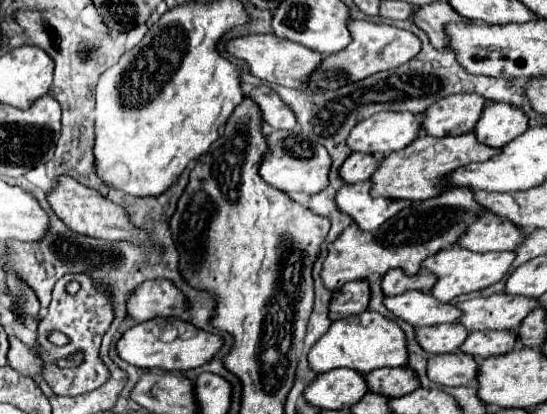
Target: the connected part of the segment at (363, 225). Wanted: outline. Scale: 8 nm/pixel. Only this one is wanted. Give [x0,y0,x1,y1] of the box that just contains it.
[336,181,406,231]

